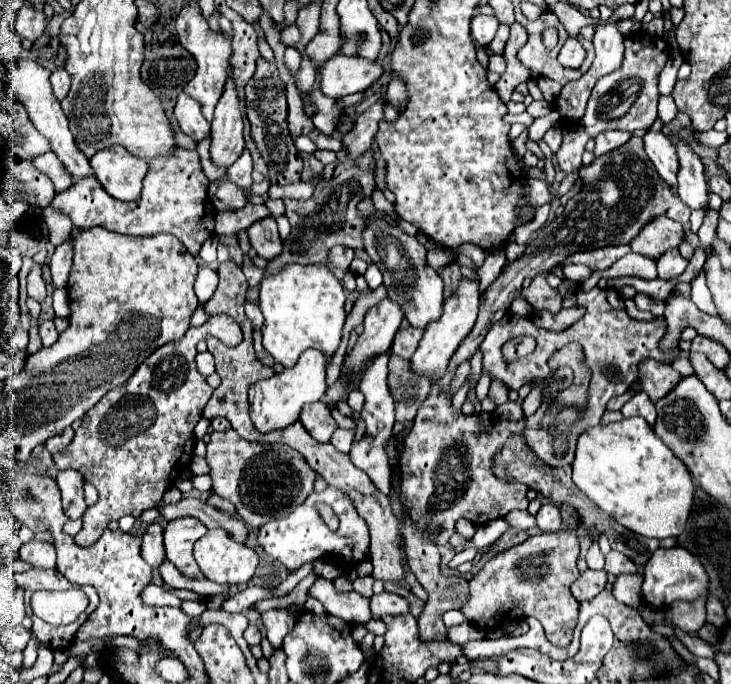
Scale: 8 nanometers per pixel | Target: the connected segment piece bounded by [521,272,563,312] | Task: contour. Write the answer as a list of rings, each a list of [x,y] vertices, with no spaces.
[[[549,272],[541,273],[531,280],[531,286],[527,290],[523,290],[523,298],[529,300],[529,304],[533,304],[535,310],[551,310],[551,312],[559,312],[561,306],[561,296],[557,289],[551,288],[547,281],[546,275]]]

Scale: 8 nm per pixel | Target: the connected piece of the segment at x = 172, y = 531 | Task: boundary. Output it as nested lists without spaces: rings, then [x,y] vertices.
[[[191,516],[171,520],[165,528],[165,544],[167,544],[167,560],[177,566],[177,570],[193,580],[205,578],[203,572],[199,572],[199,566],[193,558],[193,544],[207,534],[207,526],[201,524],[201,520],[195,520]]]

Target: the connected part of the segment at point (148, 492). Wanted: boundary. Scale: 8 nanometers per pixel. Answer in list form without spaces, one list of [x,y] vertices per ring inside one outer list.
[[[215,316],[199,328],[189,328],[183,340],[157,348],[127,384],[107,392],[95,408],[85,412],[71,446],[55,458],[63,462],[63,468],[77,470],[99,492],[99,504],[83,514],[83,528],[75,536],[77,544],[93,544],[111,520],[119,520],[125,514],[139,518],[189,468],[195,448],[193,428],[213,394],[205,376],[195,370],[195,346],[211,335],[231,348],[243,340],[243,332],[233,318]]]

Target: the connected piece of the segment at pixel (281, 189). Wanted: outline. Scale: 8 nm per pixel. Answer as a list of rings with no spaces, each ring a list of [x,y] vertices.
[[[301,180],[291,186],[269,186],[269,198],[297,198],[307,200],[315,190],[315,180]]]

